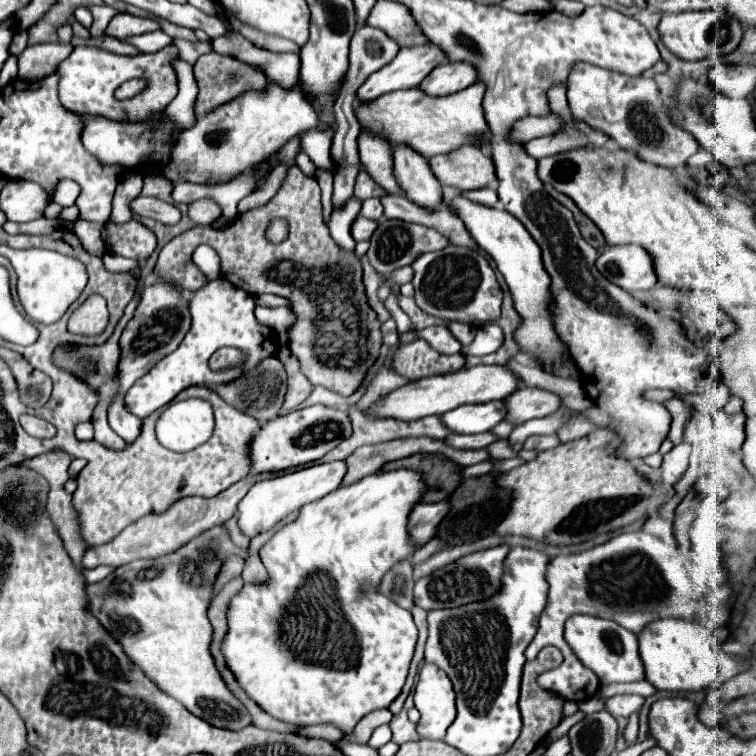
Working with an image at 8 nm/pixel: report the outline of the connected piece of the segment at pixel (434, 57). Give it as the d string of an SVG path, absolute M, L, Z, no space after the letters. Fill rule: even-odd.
M433 44L431 48L401 48L391 64L385 64L363 82L357 90L357 100L369 102L395 90L417 88L421 80L441 62L445 62L443 52L439 52Z

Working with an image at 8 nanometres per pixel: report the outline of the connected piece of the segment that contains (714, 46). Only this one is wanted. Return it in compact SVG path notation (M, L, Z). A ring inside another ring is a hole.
M705 10L705 12L681 12L681 14L663 14L657 26L661 42L669 52L673 52L681 60L703 60L725 56L733 52L741 42L743 28L731 20L729 28L715 26L725 16L723 10Z

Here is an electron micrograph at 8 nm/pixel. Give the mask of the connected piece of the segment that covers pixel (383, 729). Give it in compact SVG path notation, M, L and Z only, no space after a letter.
M383 724L383 726L379 726L379 728L373 732L373 736L371 736L371 740L369 740L369 746L371 746L371 748L381 748L381 746L387 744L389 740L391 740L391 730L389 730L387 724Z

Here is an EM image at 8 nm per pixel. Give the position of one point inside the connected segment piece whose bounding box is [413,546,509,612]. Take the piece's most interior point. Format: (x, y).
(475, 576)

